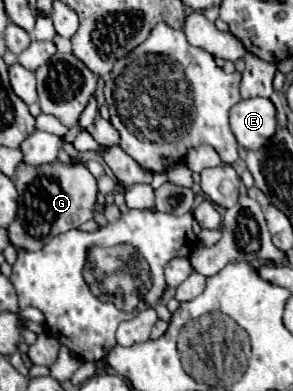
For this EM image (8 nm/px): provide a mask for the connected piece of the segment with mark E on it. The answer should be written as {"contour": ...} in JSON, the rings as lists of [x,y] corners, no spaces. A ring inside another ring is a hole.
{"contour":[[[243,99],[231,107],[231,129],[245,149],[261,149],[277,131],[277,111],[271,99]]]}

